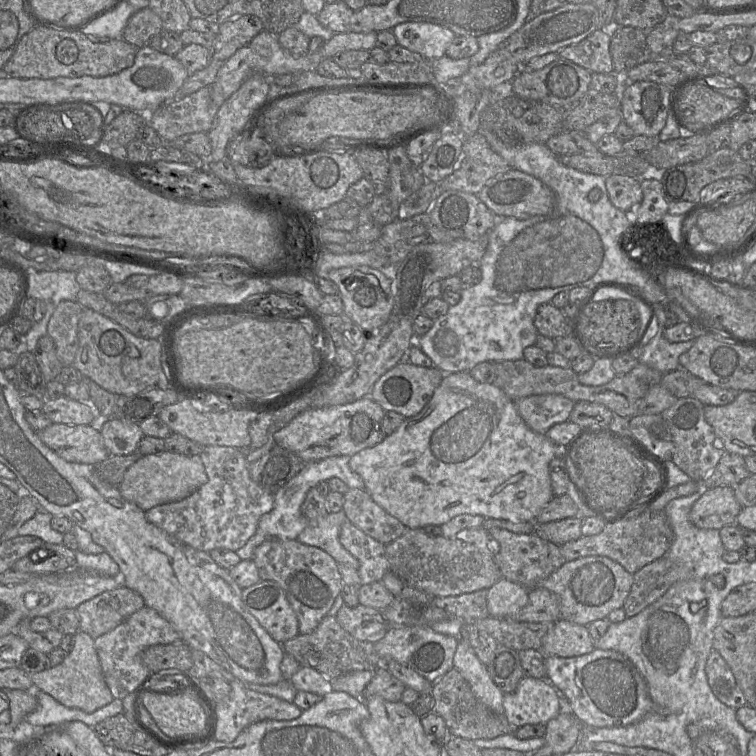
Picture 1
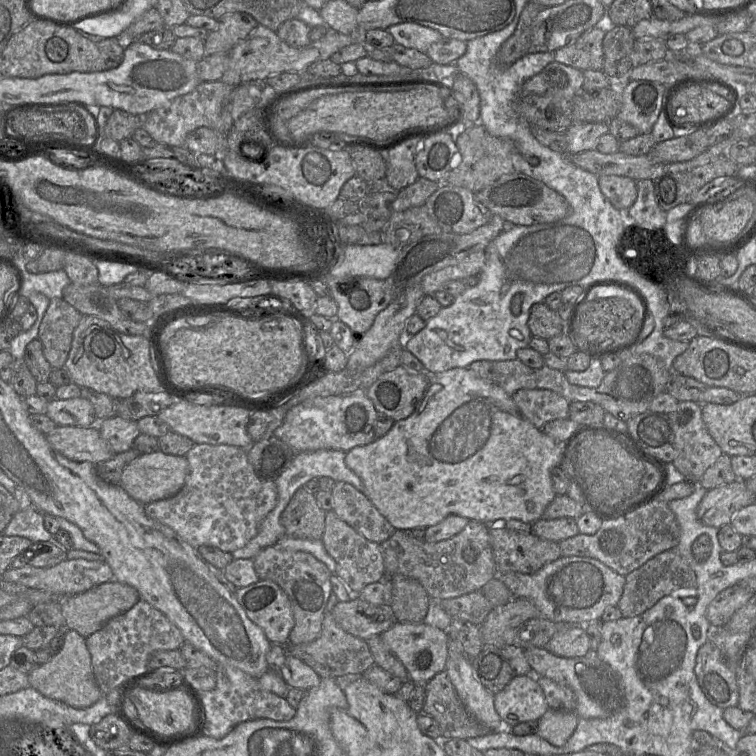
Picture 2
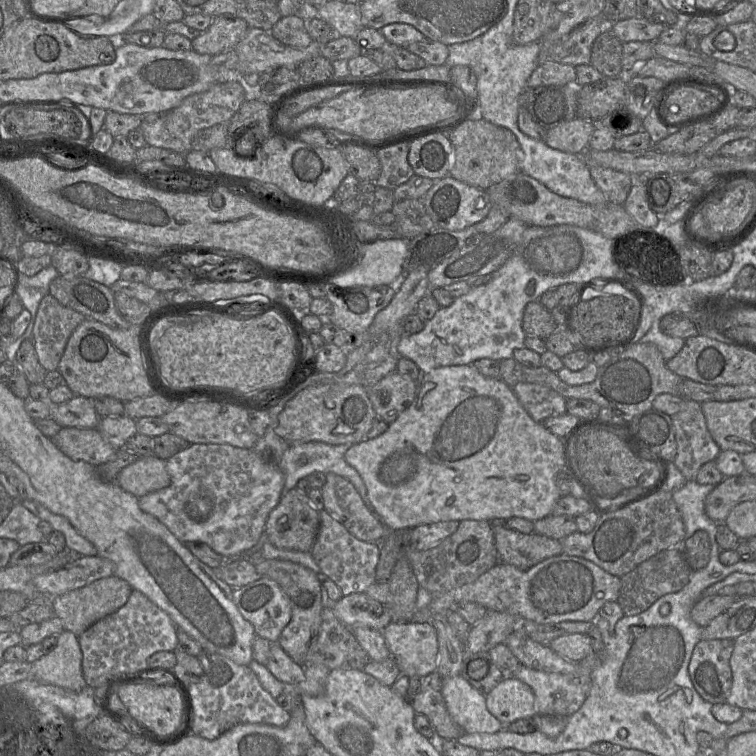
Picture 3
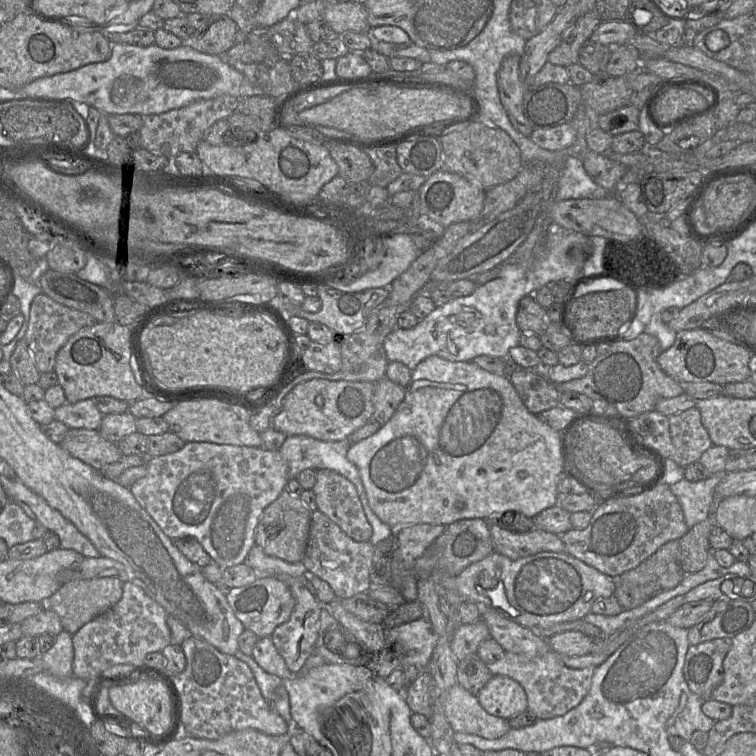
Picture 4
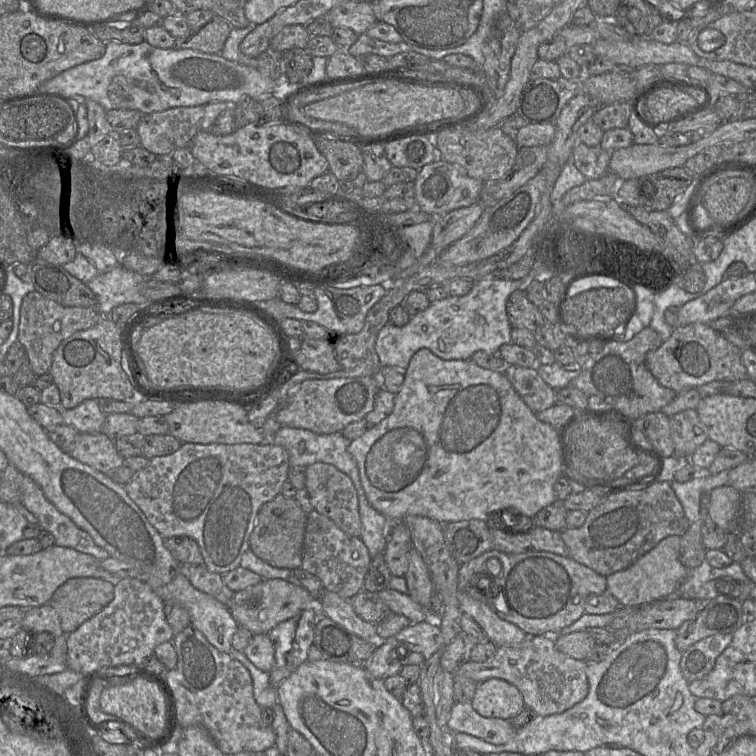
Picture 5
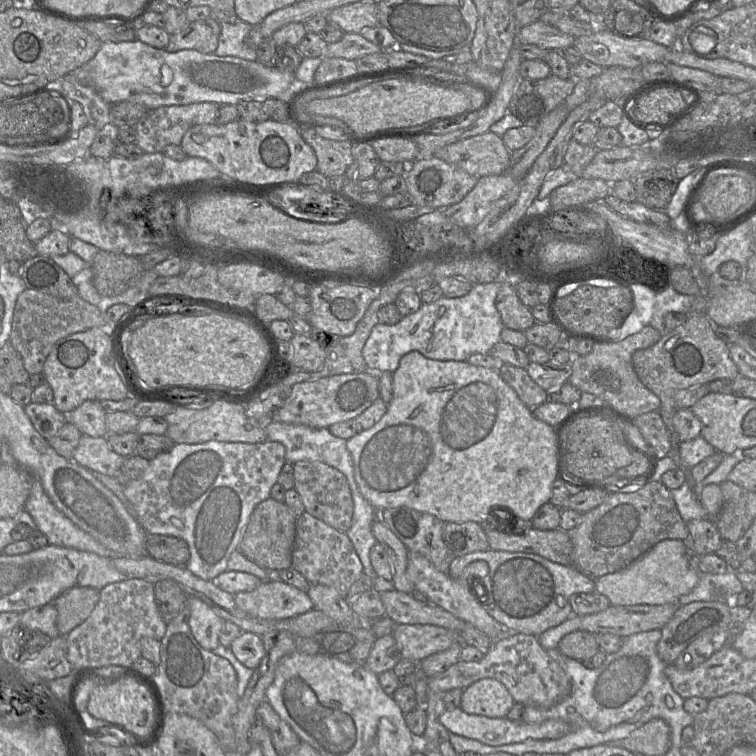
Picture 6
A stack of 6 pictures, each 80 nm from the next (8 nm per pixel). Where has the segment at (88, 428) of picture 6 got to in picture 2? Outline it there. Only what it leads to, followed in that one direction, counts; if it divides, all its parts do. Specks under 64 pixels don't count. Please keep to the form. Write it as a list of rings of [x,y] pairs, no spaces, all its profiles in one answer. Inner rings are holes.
[[[85,396],[48,402],[46,416],[57,426],[88,427],[98,423],[94,408]]]

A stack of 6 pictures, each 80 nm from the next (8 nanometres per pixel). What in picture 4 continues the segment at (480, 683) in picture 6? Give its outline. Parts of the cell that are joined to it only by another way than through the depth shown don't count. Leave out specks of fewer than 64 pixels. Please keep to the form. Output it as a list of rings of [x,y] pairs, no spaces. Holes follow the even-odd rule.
[[[492,676],[476,697],[487,713],[506,720],[528,708],[524,688],[506,676]]]

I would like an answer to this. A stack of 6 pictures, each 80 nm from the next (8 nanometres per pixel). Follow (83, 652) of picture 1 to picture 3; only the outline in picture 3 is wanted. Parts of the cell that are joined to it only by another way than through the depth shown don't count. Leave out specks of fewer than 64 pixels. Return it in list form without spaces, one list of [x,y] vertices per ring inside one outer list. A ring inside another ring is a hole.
[[[67,630],[59,634],[56,647],[32,663],[32,678],[72,692],[86,688],[78,636]]]

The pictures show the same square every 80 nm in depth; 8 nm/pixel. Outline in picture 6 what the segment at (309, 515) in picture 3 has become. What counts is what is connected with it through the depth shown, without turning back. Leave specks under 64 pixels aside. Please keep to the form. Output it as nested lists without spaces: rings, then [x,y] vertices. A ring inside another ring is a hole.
[[[272,498],[264,500],[253,510],[238,546],[238,551],[251,562],[267,570],[279,571],[290,568],[296,520],[297,516],[284,502]]]

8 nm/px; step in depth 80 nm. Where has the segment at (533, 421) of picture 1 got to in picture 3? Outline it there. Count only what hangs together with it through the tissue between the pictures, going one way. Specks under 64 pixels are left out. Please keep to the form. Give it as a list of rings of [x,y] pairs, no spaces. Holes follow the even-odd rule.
[[[517,383],[513,391],[519,402],[537,423],[566,413],[566,399],[553,389],[536,383]]]

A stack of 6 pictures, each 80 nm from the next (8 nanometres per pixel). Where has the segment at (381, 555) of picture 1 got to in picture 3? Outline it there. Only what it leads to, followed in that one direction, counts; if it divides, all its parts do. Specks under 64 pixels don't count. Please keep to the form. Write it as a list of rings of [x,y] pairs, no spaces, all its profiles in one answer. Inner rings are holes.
[[[325,510],[319,512],[319,520],[319,530],[310,550],[313,560],[319,567],[319,575],[332,580],[341,589],[343,596],[364,593],[375,583],[379,544],[357,539]]]

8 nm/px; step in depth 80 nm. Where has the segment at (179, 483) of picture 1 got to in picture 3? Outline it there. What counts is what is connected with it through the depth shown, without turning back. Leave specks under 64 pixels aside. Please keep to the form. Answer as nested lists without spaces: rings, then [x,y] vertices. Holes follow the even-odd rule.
[[[155,455],[139,457],[118,474],[116,483],[136,497],[166,488],[170,485],[166,460]]]

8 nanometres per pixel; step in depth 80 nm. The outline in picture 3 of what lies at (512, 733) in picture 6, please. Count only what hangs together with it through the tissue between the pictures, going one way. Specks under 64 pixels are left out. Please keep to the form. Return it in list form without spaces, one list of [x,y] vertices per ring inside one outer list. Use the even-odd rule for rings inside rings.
[[[461,675],[443,678],[441,692],[451,718],[464,734],[493,734],[505,728],[488,711],[485,695]]]

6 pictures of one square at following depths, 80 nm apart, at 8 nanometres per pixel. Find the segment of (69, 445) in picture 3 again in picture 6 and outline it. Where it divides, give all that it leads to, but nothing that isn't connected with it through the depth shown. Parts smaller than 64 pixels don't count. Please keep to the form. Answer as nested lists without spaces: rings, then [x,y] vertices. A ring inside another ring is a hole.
[[[82,435],[75,448],[72,459],[91,472],[115,476],[122,467],[125,458],[115,453],[107,437]]]

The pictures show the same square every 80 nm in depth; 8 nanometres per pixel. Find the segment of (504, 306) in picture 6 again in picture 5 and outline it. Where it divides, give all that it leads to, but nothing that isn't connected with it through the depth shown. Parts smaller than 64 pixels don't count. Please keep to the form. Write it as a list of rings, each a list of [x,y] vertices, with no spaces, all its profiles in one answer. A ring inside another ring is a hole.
[[[523,290],[511,293],[506,304],[507,315],[512,328],[535,332],[546,322],[539,307],[534,305]]]

